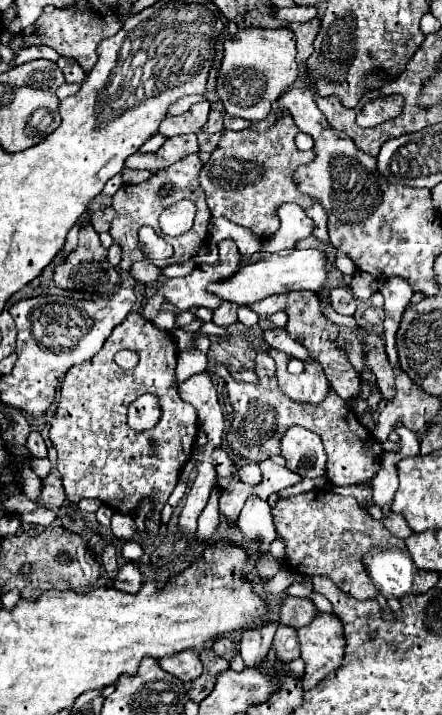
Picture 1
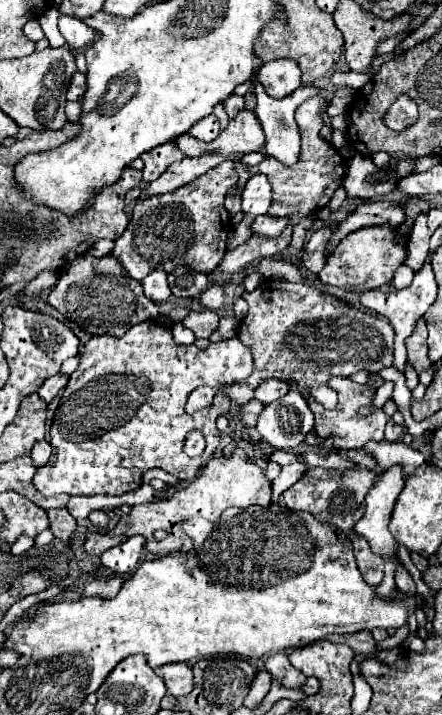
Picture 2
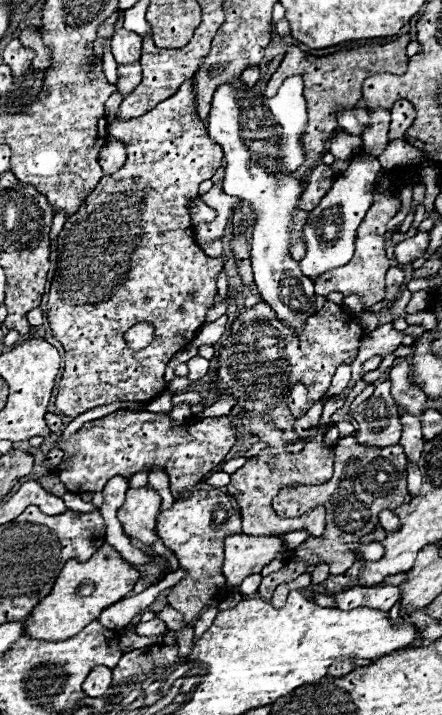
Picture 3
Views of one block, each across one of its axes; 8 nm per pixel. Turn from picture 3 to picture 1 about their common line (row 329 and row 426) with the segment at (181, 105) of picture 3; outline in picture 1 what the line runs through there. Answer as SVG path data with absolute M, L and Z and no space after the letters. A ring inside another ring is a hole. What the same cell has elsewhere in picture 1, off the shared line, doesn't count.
M130 312L122 324L118 324L110 338L104 342L102 350L90 358L88 362L74 364L62 382L62 396L58 402L58 408L54 412L54 418L50 422L50 440L54 448L58 450L58 472L64 482L66 498L72 504L78 504L82 498L98 498L106 506L110 506L116 512L134 512L144 496L152 498L154 502L154 512L146 520L146 528L150 534L158 534L160 526L160 510L166 504L168 496L178 484L182 466L190 460L192 448L196 444L196 434L198 434L198 414L196 408L188 402L184 402L178 394L178 382L176 382L176 358L178 358L178 348L170 332L158 330L150 320L140 316L138 312ZM118 350L132 350L140 356L136 368L132 370L122 370L114 362L114 354ZM142 394L154 394L160 400L160 410L162 418L160 422L146 430L146 432L136 432L128 426L128 406L138 400ZM154 440L158 448L152 452L148 442Z

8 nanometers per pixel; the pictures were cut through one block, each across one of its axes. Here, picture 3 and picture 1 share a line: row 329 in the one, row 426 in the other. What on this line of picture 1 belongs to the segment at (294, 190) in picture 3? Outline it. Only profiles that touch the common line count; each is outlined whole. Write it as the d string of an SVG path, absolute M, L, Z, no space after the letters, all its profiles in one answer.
M292 426L280 438L280 452L286 468L300 476L318 478L326 472L326 452L322 440L302 426Z

